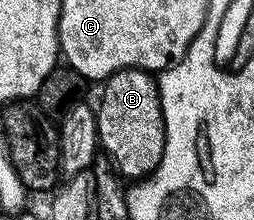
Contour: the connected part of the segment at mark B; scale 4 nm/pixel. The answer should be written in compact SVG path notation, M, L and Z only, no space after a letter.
M121 69L107 77L101 89L102 98L96 101L101 152L123 178L149 177L164 155L166 142L157 80L144 69Z

